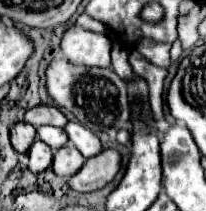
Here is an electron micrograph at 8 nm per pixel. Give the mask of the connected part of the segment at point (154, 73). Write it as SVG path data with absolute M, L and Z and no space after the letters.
M137 50L129 52L129 64L131 64L133 72L137 72L149 84L149 104L151 104L151 110L155 114L155 120L157 122L165 122L165 112L163 112L163 82L165 82L167 70L149 64Z

